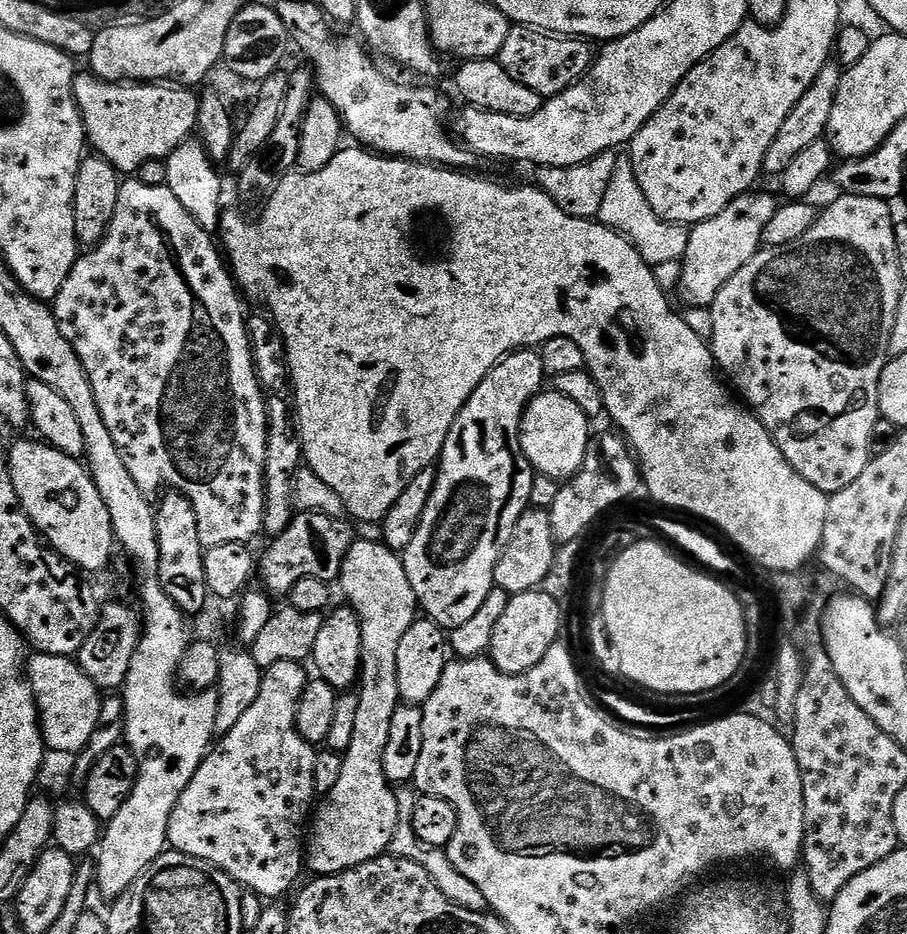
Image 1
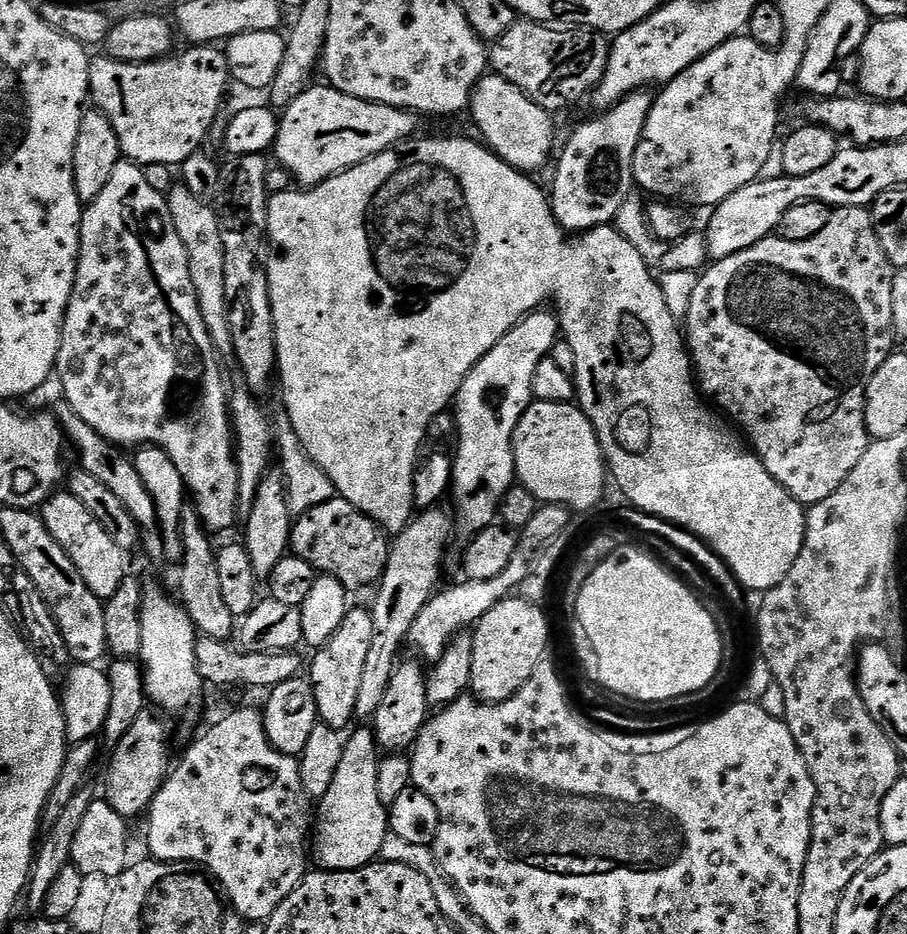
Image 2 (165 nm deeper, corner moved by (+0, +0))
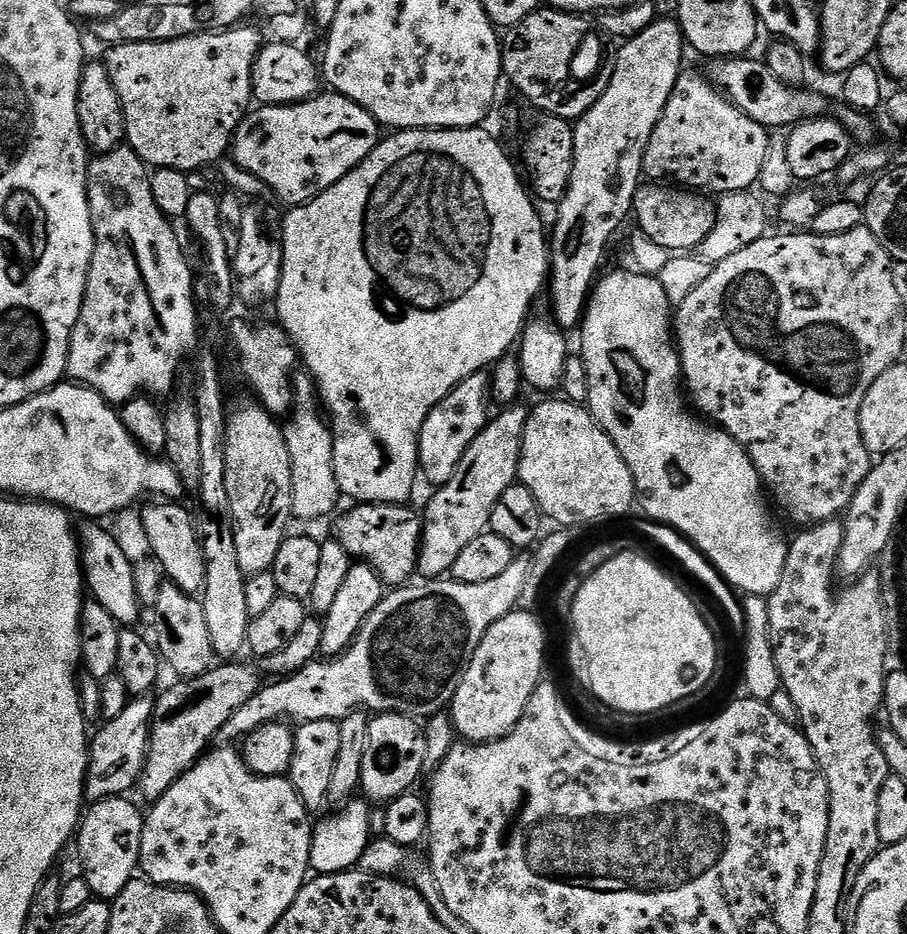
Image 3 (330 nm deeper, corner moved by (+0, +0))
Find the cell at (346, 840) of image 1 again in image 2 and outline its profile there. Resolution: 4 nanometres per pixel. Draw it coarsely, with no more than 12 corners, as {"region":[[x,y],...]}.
{"region":[[371,727],[344,741],[316,808],[323,871],[373,863],[389,835]]}

